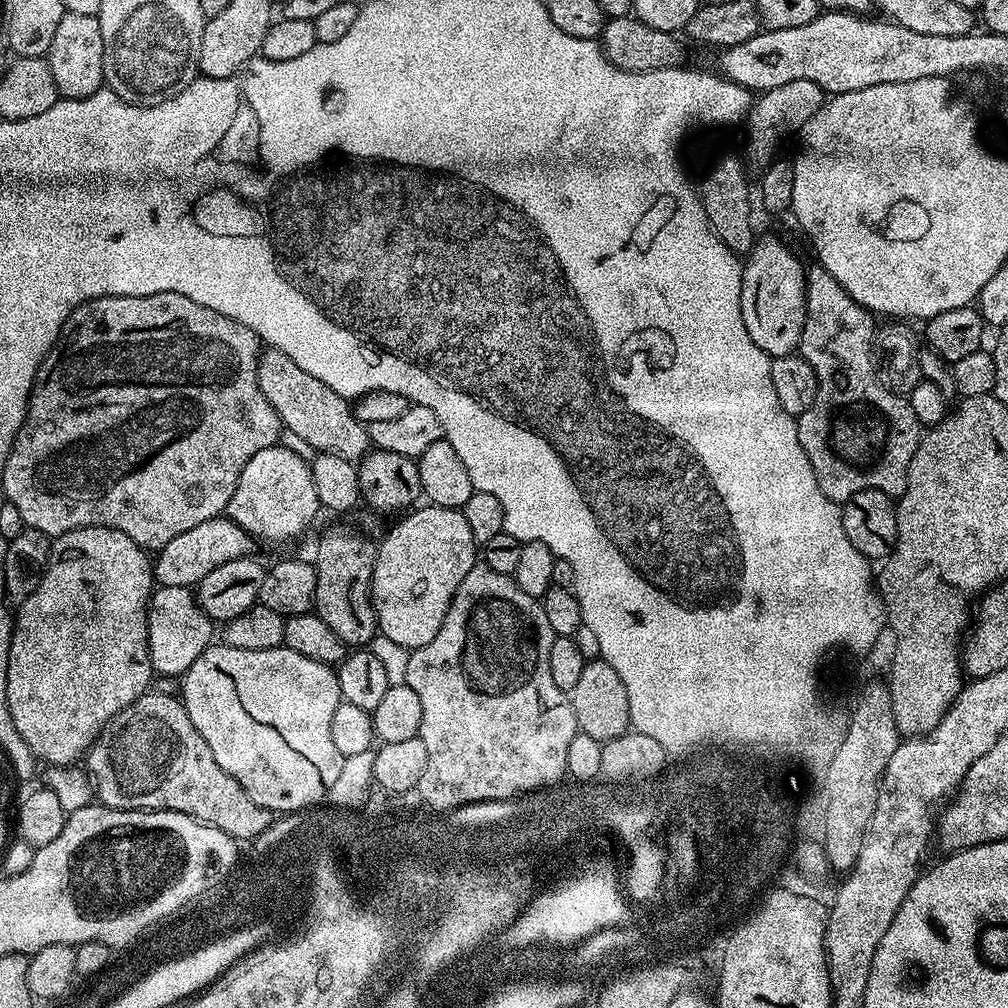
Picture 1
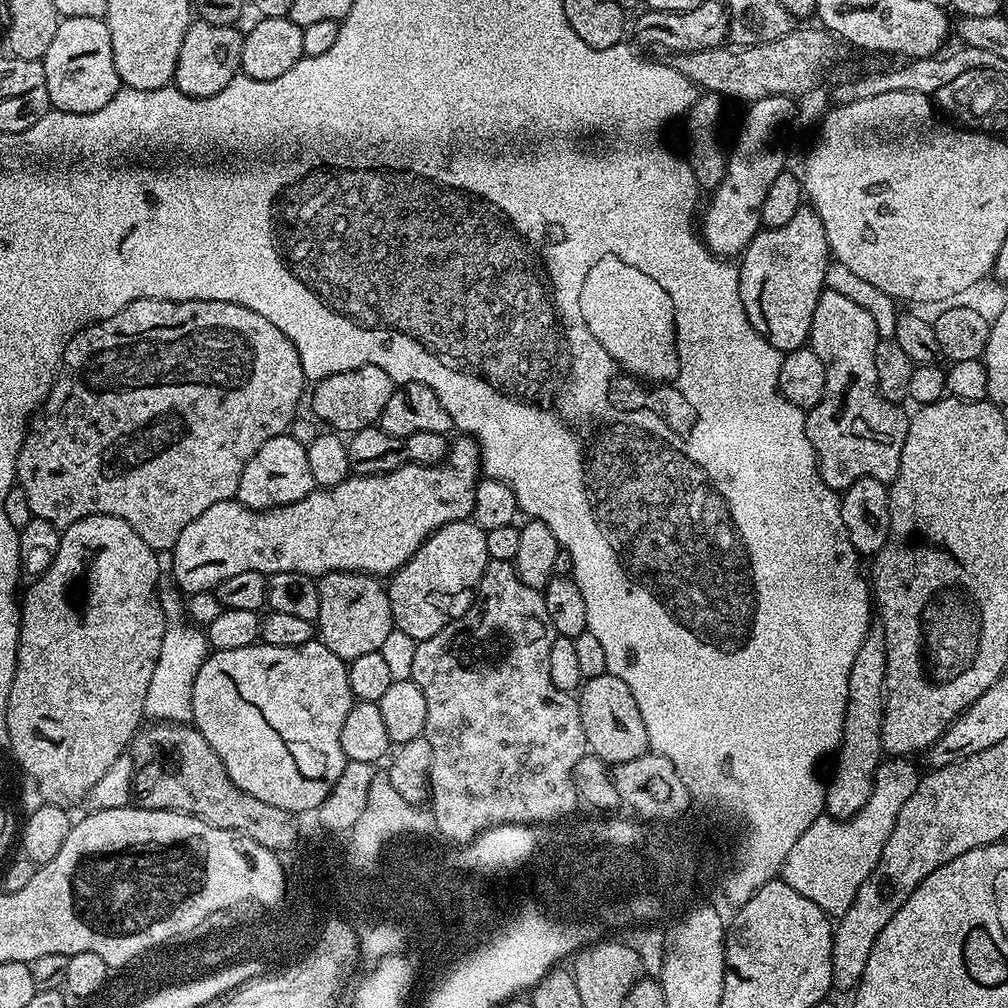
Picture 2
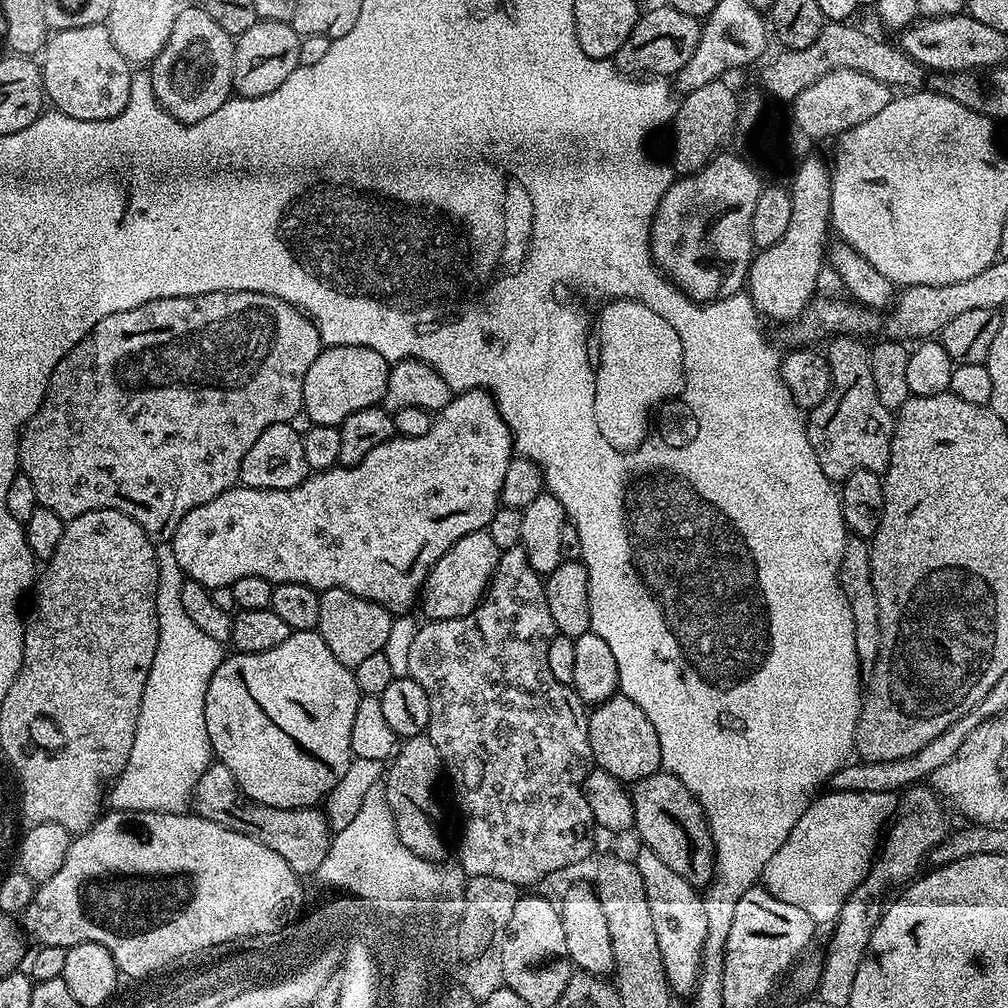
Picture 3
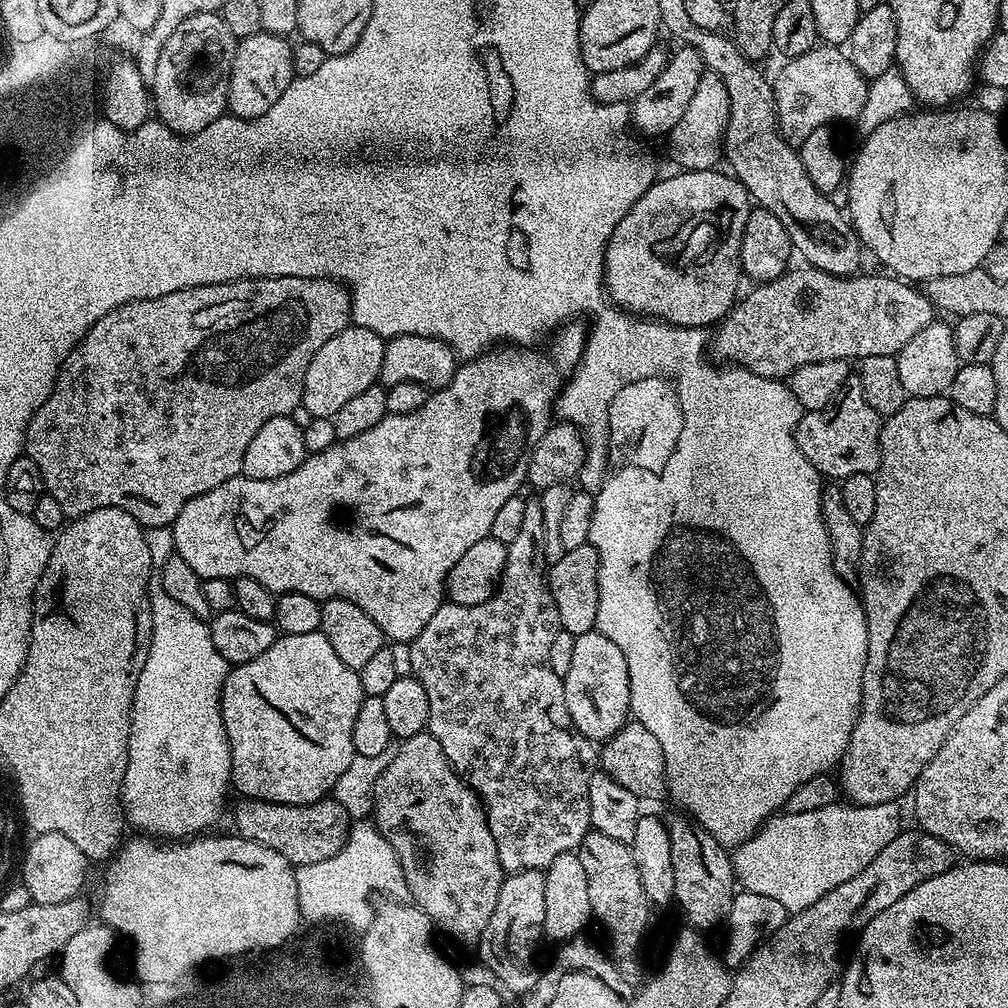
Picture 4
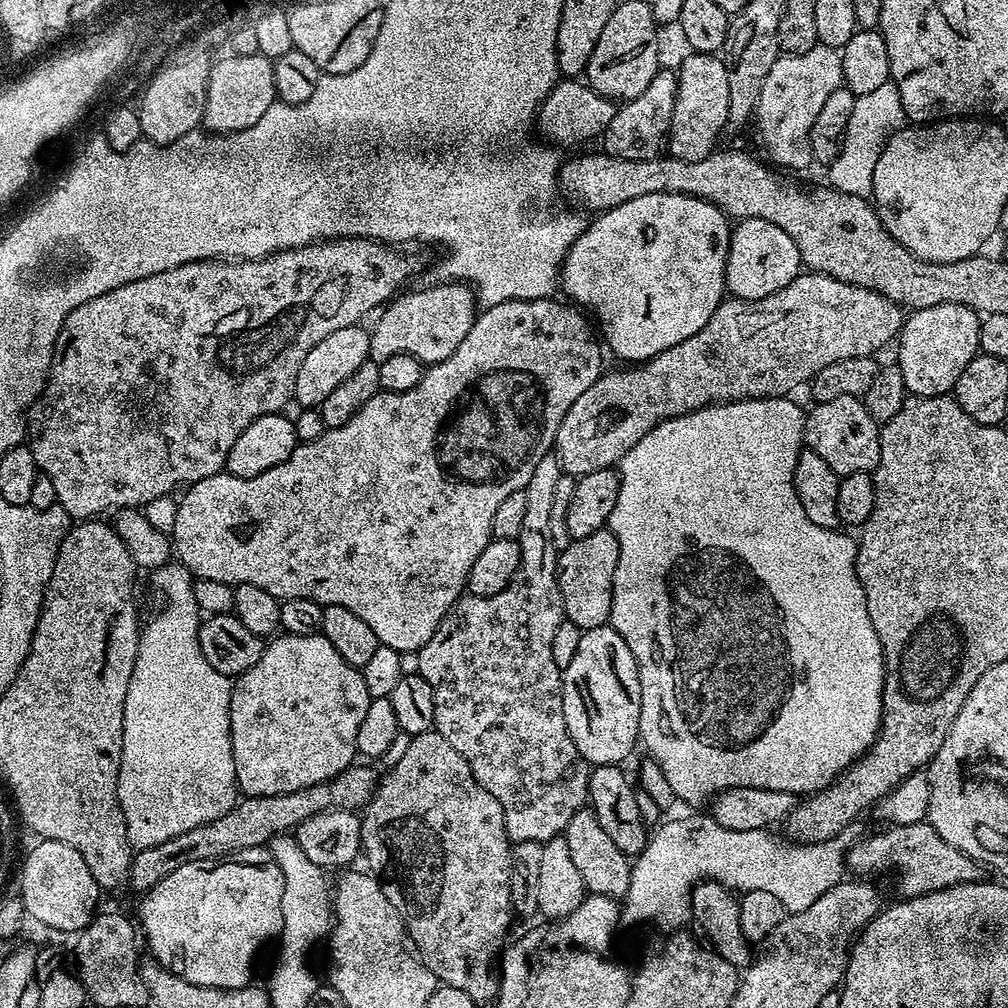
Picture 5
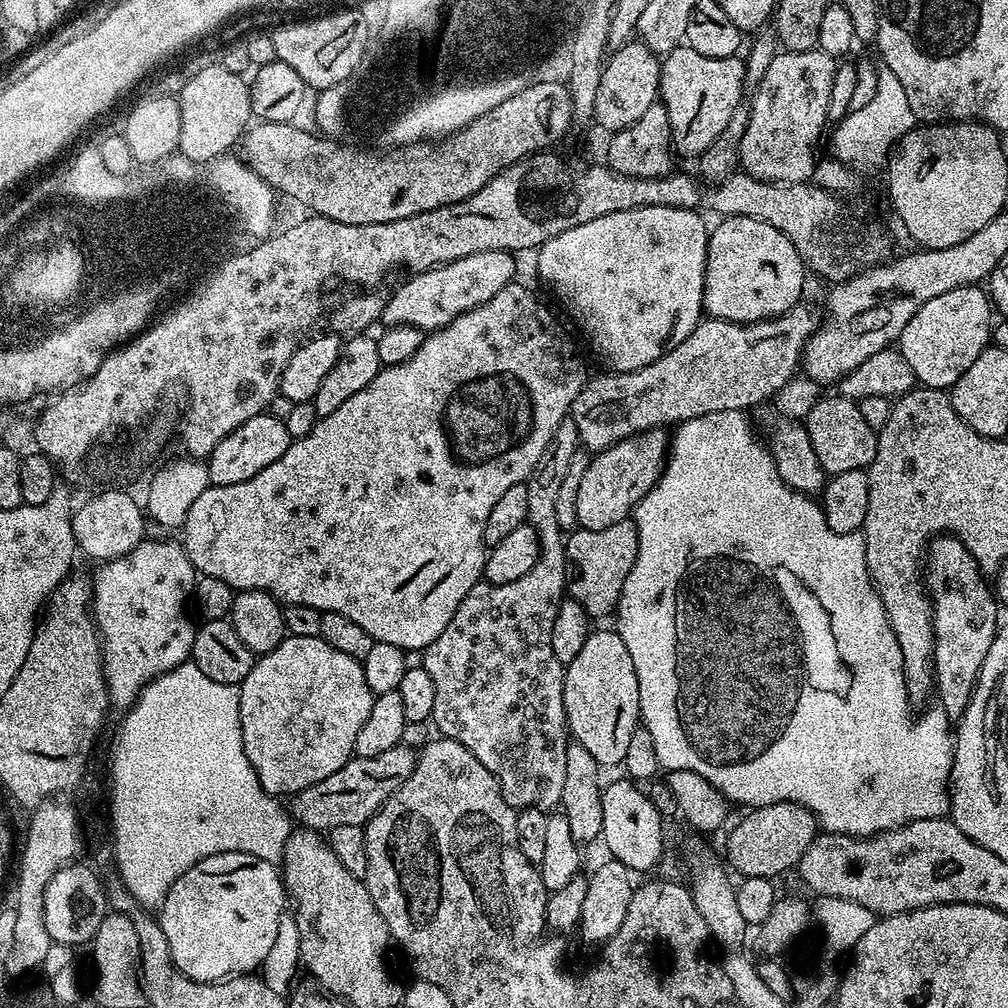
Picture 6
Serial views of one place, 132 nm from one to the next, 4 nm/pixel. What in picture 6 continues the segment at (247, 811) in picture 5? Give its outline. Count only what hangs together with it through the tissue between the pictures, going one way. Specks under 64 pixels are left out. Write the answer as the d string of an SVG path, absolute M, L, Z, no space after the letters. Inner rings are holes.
M401 742L390 746L390 750L374 754L374 758L353 755L342 770L334 770L330 778L322 778L322 782L314 782L314 786L306 786L306 790L291 797L291 819L301 828L321 834L327 834L338 826L367 825L372 815L397 792L414 770L418 752L415 747L407 748L406 745Z

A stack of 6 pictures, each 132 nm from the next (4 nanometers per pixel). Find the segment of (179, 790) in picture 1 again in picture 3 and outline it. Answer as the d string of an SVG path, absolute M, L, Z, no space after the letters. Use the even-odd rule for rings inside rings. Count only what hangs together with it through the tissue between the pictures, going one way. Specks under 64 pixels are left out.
M213 762L202 778L198 778L194 812L210 822L218 822L218 826L226 826L226 830L234 830L238 834L246 834L246 838L254 838L254 842L262 842L266 850L274 850L278 858L285 860L299 874L316 871L332 845L333 829L319 807L275 808L254 802L234 782L234 774L219 762Z

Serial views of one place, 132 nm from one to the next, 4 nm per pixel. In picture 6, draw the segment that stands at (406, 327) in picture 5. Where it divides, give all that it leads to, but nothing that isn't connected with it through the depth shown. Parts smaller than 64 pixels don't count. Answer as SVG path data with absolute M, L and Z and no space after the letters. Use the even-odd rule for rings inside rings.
M482 251L407 277L408 280L397 288L396 293L385 299L383 323L388 326L409 324L421 328L426 334L444 328L462 313L488 302L503 286L513 283L514 260L515 257L508 252Z

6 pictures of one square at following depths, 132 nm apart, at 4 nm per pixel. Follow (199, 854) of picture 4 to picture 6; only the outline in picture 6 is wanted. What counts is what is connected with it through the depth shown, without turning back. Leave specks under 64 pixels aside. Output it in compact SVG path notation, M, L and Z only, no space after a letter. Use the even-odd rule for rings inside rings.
M223 852L198 862L170 886L158 909L160 929L168 943L172 967L199 984L215 984L234 976L255 973L263 965L266 954L270 954L274 938L278 938L280 921L285 915L284 904L286 908L286 889L277 865L262 862L262 858L245 852Z

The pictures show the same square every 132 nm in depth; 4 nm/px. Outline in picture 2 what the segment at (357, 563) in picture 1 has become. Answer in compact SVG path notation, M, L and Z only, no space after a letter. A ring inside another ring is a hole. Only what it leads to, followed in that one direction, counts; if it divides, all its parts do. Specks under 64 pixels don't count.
M327 572L318 580L318 618L314 624L320 643L346 662L379 652L394 629L388 589L367 572Z

